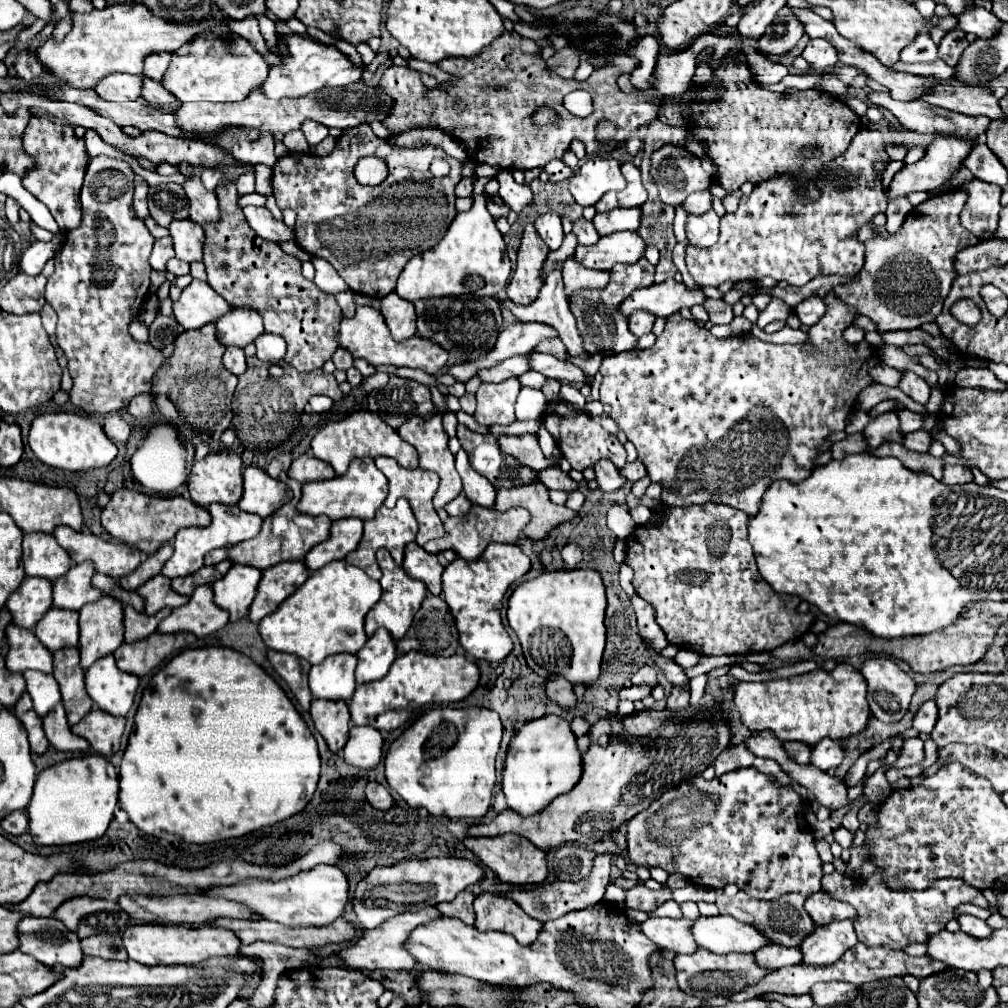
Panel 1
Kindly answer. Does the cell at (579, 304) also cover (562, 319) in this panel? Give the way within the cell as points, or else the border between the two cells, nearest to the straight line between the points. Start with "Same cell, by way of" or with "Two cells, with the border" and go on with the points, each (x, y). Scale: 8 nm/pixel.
Two cells, with the border (567, 297), (570, 310), (576, 319), (578, 332), (582, 336), (583, 351), (589, 352), (591, 355)

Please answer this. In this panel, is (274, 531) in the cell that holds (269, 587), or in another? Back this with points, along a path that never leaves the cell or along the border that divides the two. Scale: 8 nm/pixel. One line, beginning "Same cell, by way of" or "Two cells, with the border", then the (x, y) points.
Two cells, with the border (262, 571), (265, 571), (266, 568), (274, 567), (276, 564), (287, 563), (292, 560), (303, 560)

